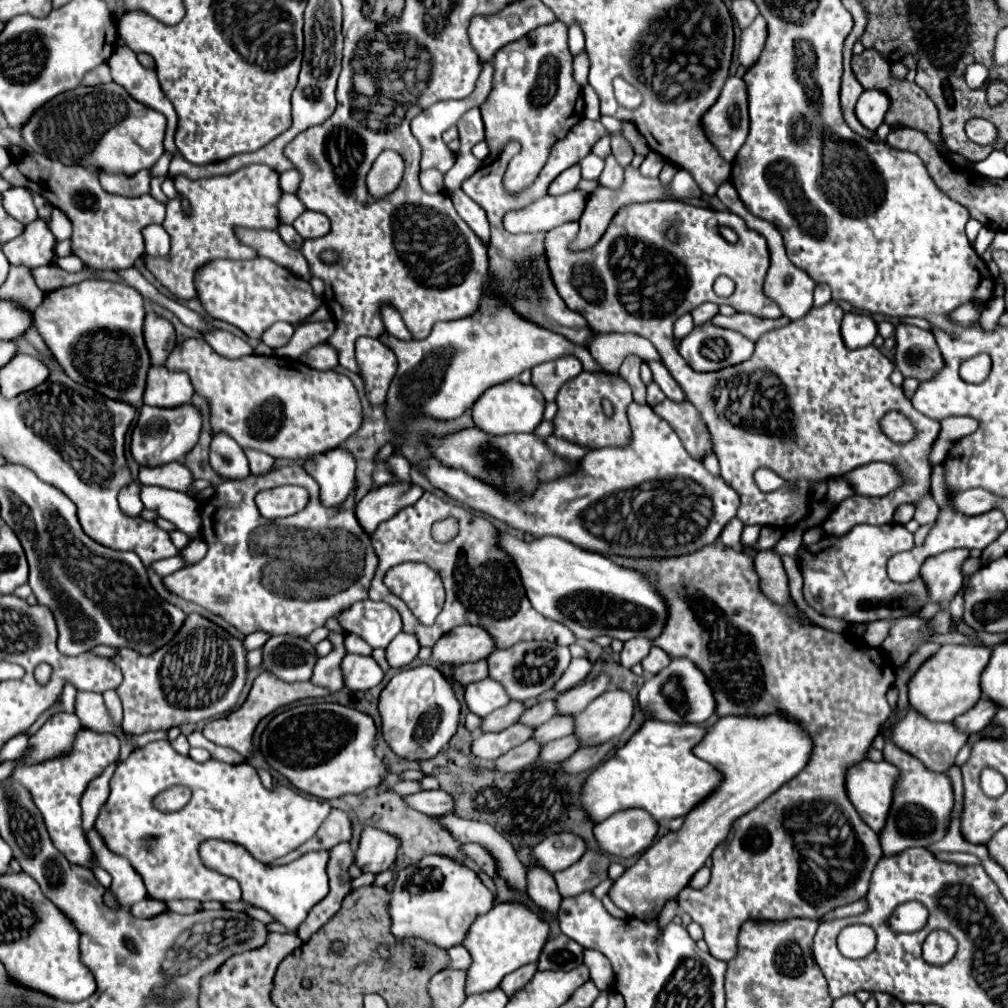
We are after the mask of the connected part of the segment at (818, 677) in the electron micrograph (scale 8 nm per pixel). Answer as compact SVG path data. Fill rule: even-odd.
M722 543L708 545L702 553L692 553L692 557L678 557L678 561L656 561L656 565L620 561L620 557L610 559L660 577L660 589L664 589L664 597L668 597L670 619L654 643L672 659L690 659L704 673L716 699L718 717L768 717L778 713L800 723L814 745L806 767L756 809L740 817L728 839L714 849L710 883L700 891L682 889L678 895L682 911L702 925L710 955L720 961L732 961L738 955L740 927L748 919L820 919L840 905L862 899L868 891L872 869L882 857L882 849L878 833L860 819L846 797L844 771L864 759L872 739L892 711L886 703L886 691L894 683L894 667L890 671L888 655L880 647L874 649L864 643L854 643L842 633L800 625L790 607L782 609L760 593L754 559Z

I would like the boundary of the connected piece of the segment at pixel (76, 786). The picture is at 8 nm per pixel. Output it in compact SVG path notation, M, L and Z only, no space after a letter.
M80 729L78 737L70 749L68 755L52 757L40 763L32 765L18 765L10 779L24 785L36 807L40 809L46 829L55 847L70 863L82 865L82 867L94 867L92 851L86 843L86 835L82 831L82 819L80 819L80 797L86 789L86 785L98 777L112 761L116 761L120 755L120 741L112 733L98 733L90 729Z

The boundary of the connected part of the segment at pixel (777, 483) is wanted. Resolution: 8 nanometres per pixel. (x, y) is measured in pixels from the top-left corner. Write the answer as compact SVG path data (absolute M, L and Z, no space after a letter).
M766 468L758 469L758 471L754 474L754 479L759 489L763 492L776 490L787 484L784 479L780 478L773 471Z

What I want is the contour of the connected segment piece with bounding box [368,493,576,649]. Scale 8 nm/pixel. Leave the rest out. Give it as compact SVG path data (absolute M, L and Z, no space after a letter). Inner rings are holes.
M424 493L414 505L400 509L392 519L378 525L376 533L372 535L372 547L378 555L378 567L368 597L372 601L384 601L392 605L402 615L402 631L416 635L420 647L432 647L444 633L458 625L478 625L486 629L494 639L496 649L504 649L508 645L514 645L516 641L530 639L548 639L556 645L572 645L576 639L566 625L558 625L556 621L540 615L530 605L514 559L498 545L496 527L484 515L472 509L442 501L434 493ZM444 517L456 517L460 521L460 529L466 529L468 535L456 535L450 543L436 543L430 535L430 527L434 521ZM406 561L426 563L442 577L446 589L446 603L436 619L436 625L432 627L410 625L410 609L404 605L404 601L394 601L394 593L390 593L390 589L386 589L382 583L382 577L390 567Z

